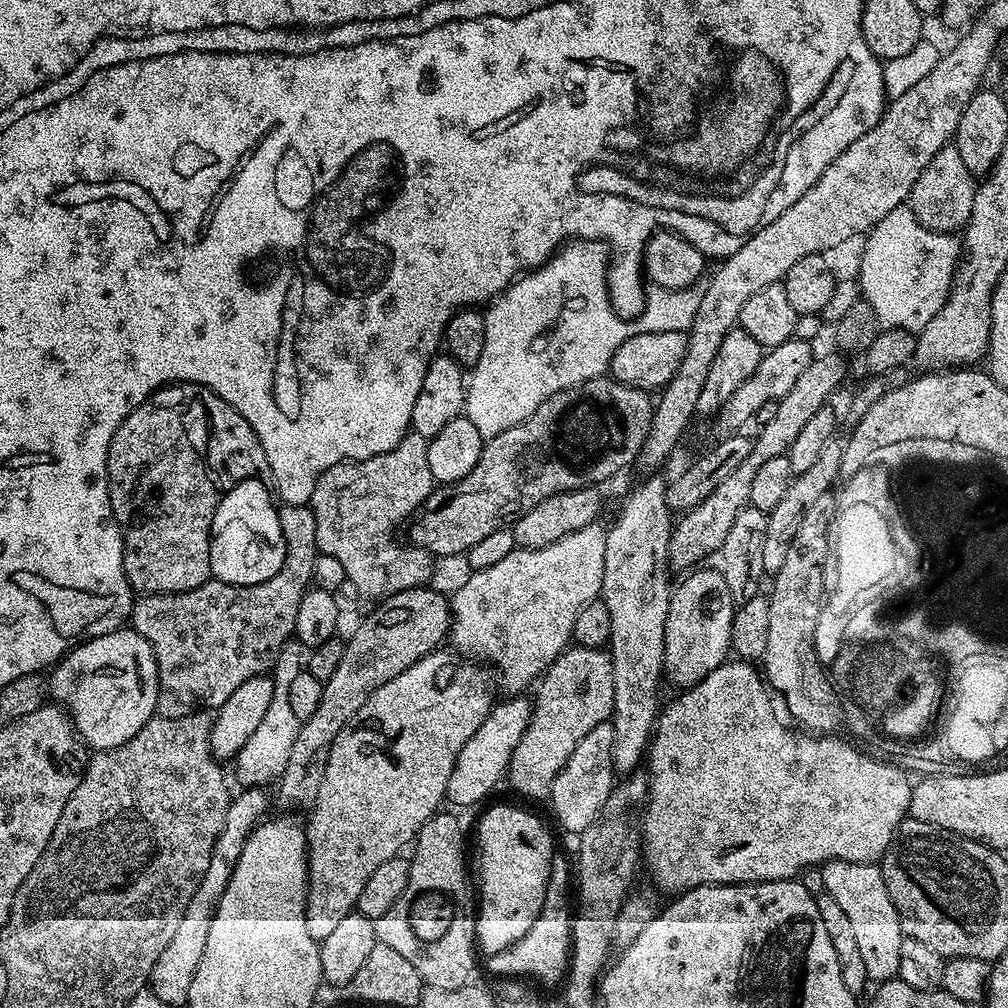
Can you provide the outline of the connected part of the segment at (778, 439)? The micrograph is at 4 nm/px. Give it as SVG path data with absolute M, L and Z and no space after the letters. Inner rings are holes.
M831 351L825 356L813 355L810 366L802 370L802 375L798 382L794 382L790 394L778 400L778 410L774 413L774 419L763 424L759 429L760 433L755 433L746 462L742 462L742 466L738 466L734 474L722 481L710 494L710 498L706 498L706 502L698 502L698 506L687 509L675 521L668 550L668 567L673 573L687 573L704 562L699 560L706 559L711 552L712 555L719 553L722 542L726 542L726 533L730 530L734 518L738 518L740 511L748 504L750 486L754 482L754 474L758 474L758 466L762 466L762 462L770 458L785 455L794 438L798 438L802 426L806 426L807 420L831 401L828 399L835 394L836 387L843 382L844 375L848 372L848 364L844 361L847 359L839 351Z

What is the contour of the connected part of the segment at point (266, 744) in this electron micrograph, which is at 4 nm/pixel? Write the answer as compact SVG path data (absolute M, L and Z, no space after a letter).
M293 638L287 640L280 648L280 653L276 655L276 662L271 669L270 675L274 681L274 698L270 701L270 707L266 710L266 715L262 717L262 723L254 729L254 734L250 734L250 739L246 741L246 746L237 754L234 767L236 767L236 780L248 790L260 790L275 781L286 770L286 761L290 759L290 749L293 748L295 740L298 739L298 730L302 723L294 715L294 710L290 710L290 682L298 678L302 670L302 657L306 649L299 640Z

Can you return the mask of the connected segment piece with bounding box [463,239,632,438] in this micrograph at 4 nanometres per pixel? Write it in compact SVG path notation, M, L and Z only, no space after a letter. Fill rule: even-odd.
M575 239L553 252L551 258L540 265L539 268L529 271L512 281L495 300L487 305L484 312L484 321L486 322L486 342L482 346L482 358L471 368L470 375L466 380L466 395L464 398L463 415L468 417L470 422L474 422L478 434L485 438L502 434L502 430L510 430L510 426L518 426L518 422L526 422L546 398L558 394L567 388L577 388L580 384L585 384L587 380L593 380L599 376L605 375L611 369L614 350L630 338L630 320L624 320L615 310L612 309L610 294L608 293L608 262L610 259L610 249L602 240L578 240Z

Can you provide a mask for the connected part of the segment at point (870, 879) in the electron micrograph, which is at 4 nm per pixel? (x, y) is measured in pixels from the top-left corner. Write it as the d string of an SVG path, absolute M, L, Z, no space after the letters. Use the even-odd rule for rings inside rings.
M831 860L820 868L825 891L838 901L841 910L846 910L854 935L858 942L858 951L862 954L869 981L883 982L898 977L898 962L902 959L902 942L905 935L900 925L900 915L890 902L886 890L884 875L880 864L873 862L846 862Z

